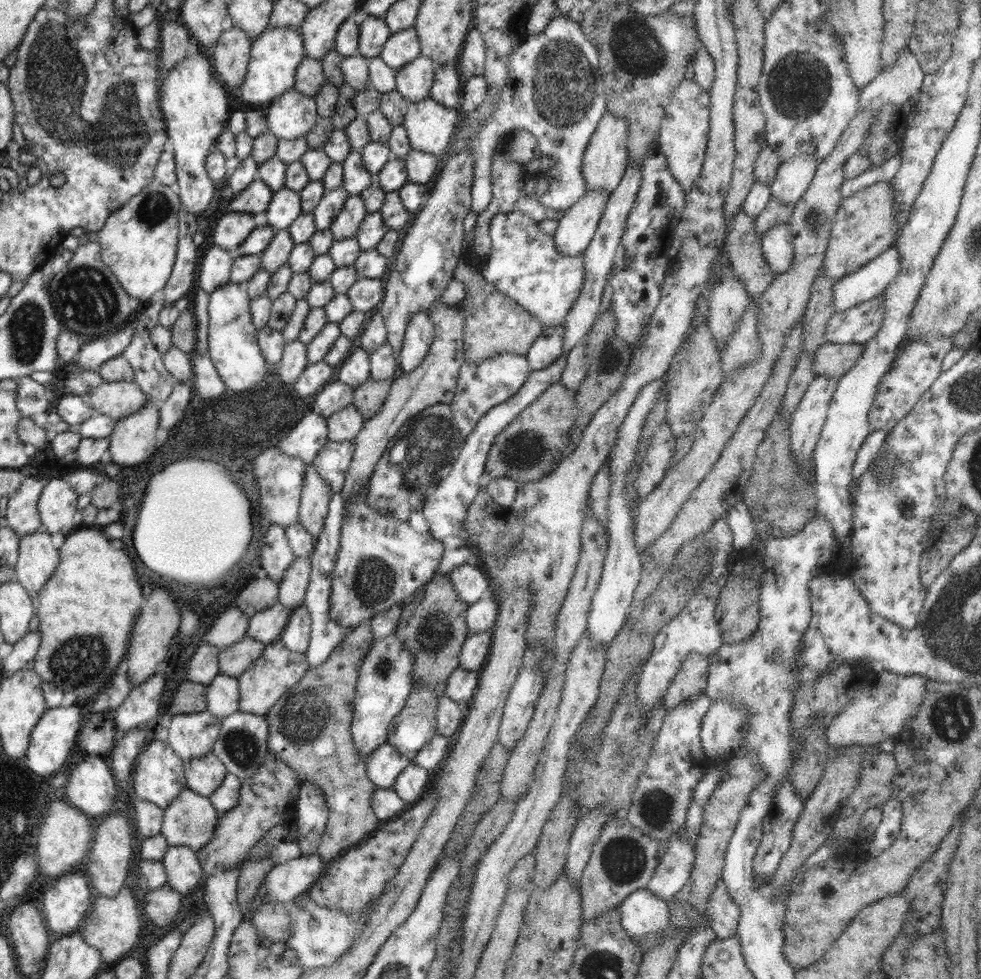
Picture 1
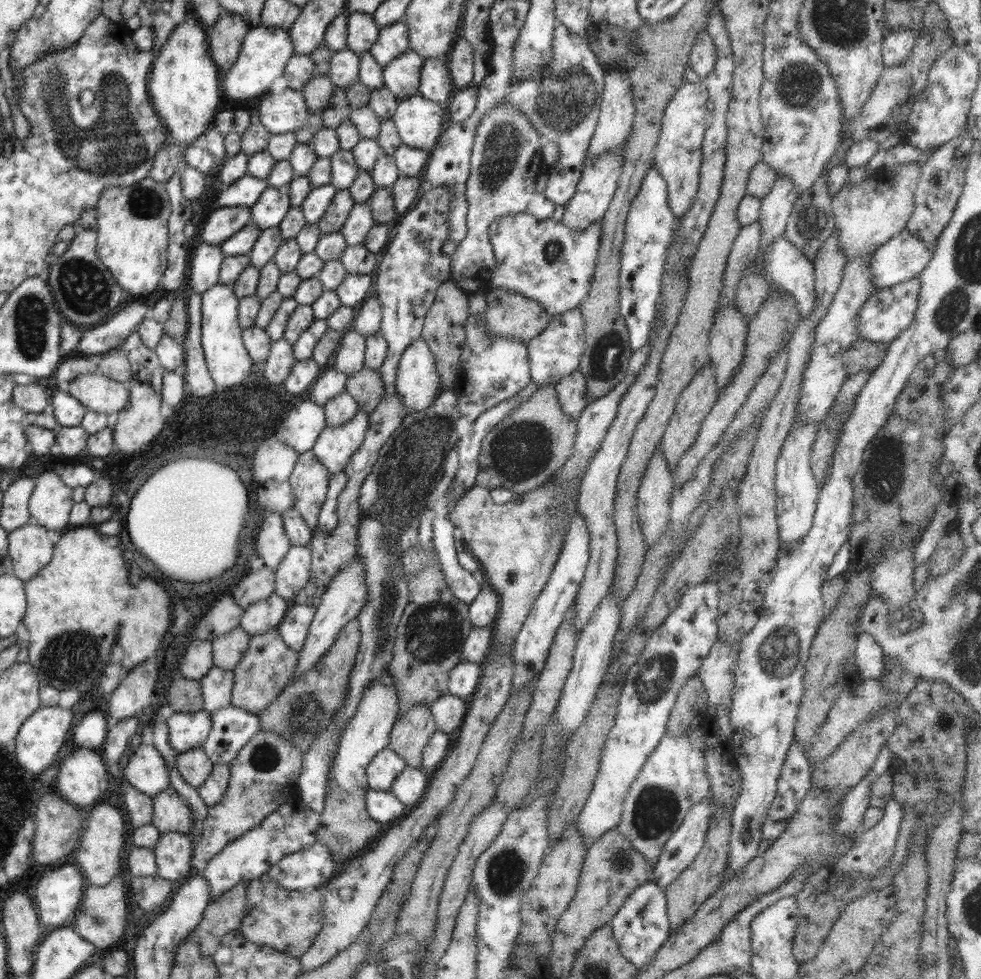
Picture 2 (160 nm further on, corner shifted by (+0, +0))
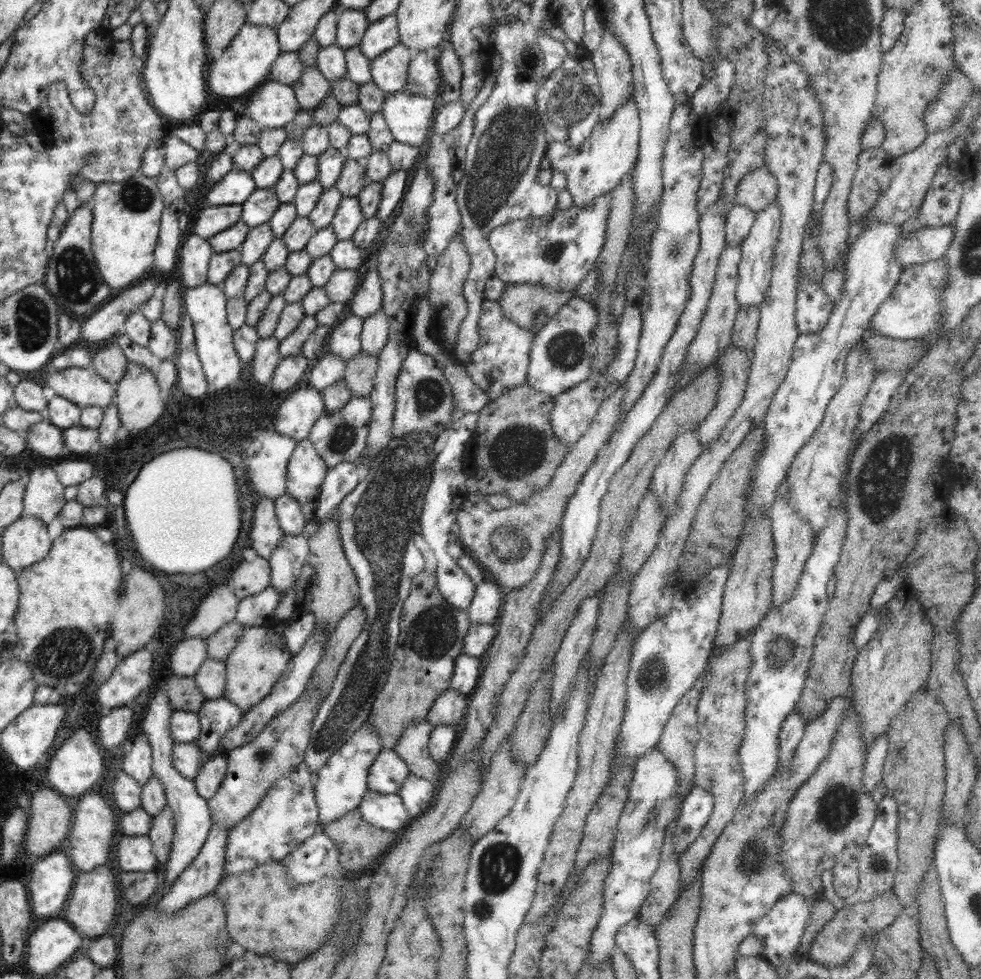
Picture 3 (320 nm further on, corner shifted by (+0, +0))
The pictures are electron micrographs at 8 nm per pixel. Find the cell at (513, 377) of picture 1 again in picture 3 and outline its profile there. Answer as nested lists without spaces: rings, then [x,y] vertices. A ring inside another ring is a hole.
[[[486,299],[481,306],[478,328],[480,343],[463,366],[477,387],[486,391],[489,401],[493,401],[507,390],[526,384],[533,333],[504,316],[498,301]]]

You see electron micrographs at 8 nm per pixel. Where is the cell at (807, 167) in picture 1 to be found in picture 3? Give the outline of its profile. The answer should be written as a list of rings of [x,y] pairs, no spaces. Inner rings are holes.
[[[777,201],[770,203],[762,212],[756,214],[756,221],[750,233],[741,243],[741,262],[738,264],[738,284],[736,286],[736,300],[739,307],[759,306],[766,296],[770,287],[771,269],[774,255],[774,248],[778,243],[782,222],[782,211]]]

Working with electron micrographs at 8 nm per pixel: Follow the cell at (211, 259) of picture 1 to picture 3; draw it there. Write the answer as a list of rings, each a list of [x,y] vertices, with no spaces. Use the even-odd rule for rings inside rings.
[[[190,234],[180,248],[179,262],[182,285],[186,288],[195,287],[207,283],[208,268],[212,248],[208,240]]]

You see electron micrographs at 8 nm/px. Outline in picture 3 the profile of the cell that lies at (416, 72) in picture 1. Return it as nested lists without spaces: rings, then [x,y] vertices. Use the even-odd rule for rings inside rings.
[[[398,43],[372,59],[370,68],[373,83],[386,93],[404,90],[413,53],[407,46]]]

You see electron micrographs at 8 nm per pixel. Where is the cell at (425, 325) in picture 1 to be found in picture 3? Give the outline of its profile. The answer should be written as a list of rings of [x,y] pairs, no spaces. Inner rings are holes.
[[[412,347],[402,361],[402,368],[395,382],[395,413],[393,414],[393,431],[395,438],[407,436],[411,432],[427,432],[442,438],[443,431],[454,419],[453,394],[443,370],[434,358]]]

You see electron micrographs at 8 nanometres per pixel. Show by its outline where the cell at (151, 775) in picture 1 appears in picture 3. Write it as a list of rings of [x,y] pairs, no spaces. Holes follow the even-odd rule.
[[[143,733],[134,737],[132,750],[122,758],[122,771],[132,776],[140,786],[153,776],[152,750]]]

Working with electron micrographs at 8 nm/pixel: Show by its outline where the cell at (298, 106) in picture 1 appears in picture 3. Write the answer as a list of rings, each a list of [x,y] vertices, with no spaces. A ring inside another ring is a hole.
[[[268,78],[250,92],[244,113],[262,128],[282,129],[301,110],[290,85]]]

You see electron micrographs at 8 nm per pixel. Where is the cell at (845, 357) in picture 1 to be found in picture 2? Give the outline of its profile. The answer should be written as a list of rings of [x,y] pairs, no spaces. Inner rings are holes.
[[[859,338],[856,343],[844,353],[845,369],[848,375],[857,371],[876,369],[888,351],[888,343],[870,342]]]

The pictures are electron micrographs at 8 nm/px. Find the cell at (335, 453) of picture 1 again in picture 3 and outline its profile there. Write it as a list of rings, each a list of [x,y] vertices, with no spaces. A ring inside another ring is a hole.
[[[352,395],[351,399],[340,410],[331,413],[326,410],[322,411],[314,423],[308,439],[328,468],[340,463],[356,463],[366,448],[371,420],[372,403],[369,397]]]

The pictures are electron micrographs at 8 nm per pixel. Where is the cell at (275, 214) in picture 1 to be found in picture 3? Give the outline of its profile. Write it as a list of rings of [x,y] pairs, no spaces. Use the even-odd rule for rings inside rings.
[[[256,187],[247,198],[248,200],[242,204],[241,221],[250,228],[270,222],[276,208],[282,204],[278,201],[273,187],[262,189]]]

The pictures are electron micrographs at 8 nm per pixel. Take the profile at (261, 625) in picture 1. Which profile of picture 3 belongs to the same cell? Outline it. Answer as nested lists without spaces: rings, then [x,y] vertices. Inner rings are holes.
[[[268,585],[262,592],[245,596],[239,600],[235,621],[244,627],[260,626],[264,619],[274,614],[282,592]]]

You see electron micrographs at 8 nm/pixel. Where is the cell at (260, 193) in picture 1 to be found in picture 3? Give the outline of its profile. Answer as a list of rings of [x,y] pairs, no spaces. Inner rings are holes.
[[[237,168],[212,186],[206,200],[210,205],[243,204],[256,187],[251,173]]]

